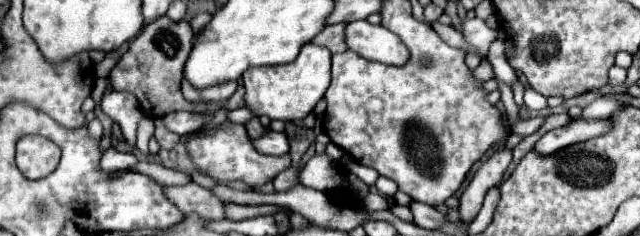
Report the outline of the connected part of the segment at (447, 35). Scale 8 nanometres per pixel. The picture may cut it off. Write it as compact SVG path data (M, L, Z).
M436 21L432 27L434 27L434 31L438 31L438 35L440 35L440 37L450 45L450 47L458 47L458 49L464 49L464 51L468 51L468 53L470 53L470 51L474 51L472 47L468 47L468 45L466 45L466 41L464 41L462 33L458 33L452 25L442 25L442 23L438 23L438 21Z

